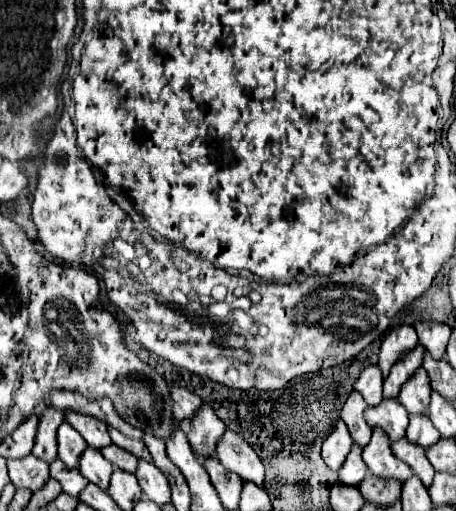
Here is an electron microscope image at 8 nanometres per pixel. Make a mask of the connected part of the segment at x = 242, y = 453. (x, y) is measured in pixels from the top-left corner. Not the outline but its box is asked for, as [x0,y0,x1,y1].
[216,432,264,486]

